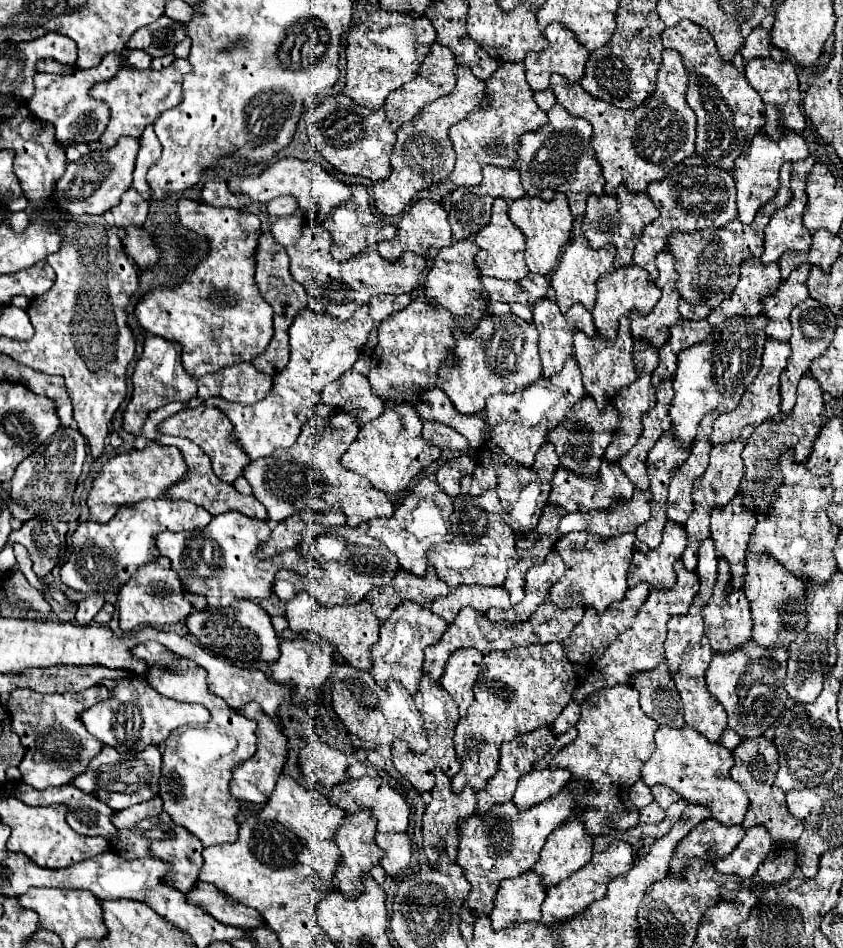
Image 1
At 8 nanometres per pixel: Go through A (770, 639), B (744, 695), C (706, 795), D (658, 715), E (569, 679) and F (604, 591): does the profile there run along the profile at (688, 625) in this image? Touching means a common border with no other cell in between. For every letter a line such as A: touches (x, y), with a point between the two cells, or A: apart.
A: apart
B: touches (712, 696)
C: touches (701, 734)
D: touches (677, 691)
E: apart
F: apart

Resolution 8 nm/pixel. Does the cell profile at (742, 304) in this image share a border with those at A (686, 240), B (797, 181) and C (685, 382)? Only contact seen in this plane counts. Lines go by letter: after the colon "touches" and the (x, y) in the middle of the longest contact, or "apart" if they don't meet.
A: touches (721, 303)
B: touches (765, 263)
C: touches (736, 316)

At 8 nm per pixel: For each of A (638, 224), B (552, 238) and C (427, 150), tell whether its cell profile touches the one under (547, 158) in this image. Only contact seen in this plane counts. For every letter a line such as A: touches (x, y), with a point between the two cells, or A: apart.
A: touches (587, 201)
B: touches (553, 199)
C: apart

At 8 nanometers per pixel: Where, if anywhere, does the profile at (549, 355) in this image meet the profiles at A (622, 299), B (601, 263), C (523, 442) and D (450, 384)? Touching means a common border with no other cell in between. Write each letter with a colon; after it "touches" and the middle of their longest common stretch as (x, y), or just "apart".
A: touches (593, 322)
B: touches (570, 306)
C: touches (560, 370)
D: touches (537, 348)

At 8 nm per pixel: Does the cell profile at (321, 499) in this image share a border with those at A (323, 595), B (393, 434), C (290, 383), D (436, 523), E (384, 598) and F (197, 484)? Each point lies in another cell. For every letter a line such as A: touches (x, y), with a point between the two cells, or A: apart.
A: touches (356, 526)
B: touches (356, 472)
C: touches (280, 448)
D: touches (383, 516)
E: apart
F: touches (262, 505)

